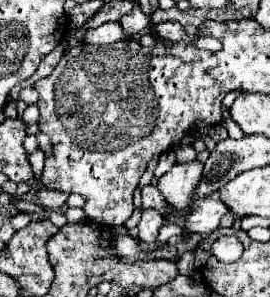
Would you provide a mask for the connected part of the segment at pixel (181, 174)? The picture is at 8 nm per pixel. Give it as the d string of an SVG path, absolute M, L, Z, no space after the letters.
M193 160L189 164L175 164L167 174L159 178L157 188L171 206L175 206L177 210L187 210L191 206L201 174L203 162L199 160Z

